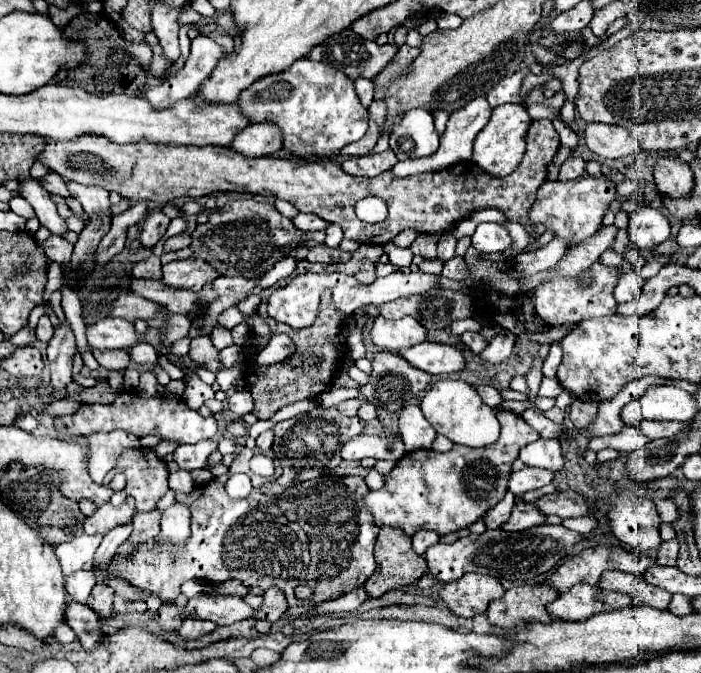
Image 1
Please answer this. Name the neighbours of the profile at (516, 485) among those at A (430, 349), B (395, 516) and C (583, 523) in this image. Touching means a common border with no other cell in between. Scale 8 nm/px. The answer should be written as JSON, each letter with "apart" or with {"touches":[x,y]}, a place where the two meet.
{"A":"apart","B":{"touches":[506,481]},"C":"apart"}

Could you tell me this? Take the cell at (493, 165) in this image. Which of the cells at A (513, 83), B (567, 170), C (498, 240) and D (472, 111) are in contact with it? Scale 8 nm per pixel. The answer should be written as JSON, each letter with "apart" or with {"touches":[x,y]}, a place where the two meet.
{"A":{"touches":[509,102]},"B":"apart","C":"apart","D":{"touches":[478,133]}}

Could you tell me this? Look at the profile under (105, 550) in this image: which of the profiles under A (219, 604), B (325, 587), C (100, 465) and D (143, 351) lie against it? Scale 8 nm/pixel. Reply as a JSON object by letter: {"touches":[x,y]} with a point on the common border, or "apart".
{"A":"apart","B":{"touches":[109,565]},"C":"apart","D":"apart"}

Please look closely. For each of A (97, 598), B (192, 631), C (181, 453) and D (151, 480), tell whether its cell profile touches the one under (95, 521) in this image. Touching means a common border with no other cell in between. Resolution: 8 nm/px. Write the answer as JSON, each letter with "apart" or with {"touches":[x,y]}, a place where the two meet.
{"A":"apart","B":"apart","C":"apart","D":{"touches":[134,501]}}

